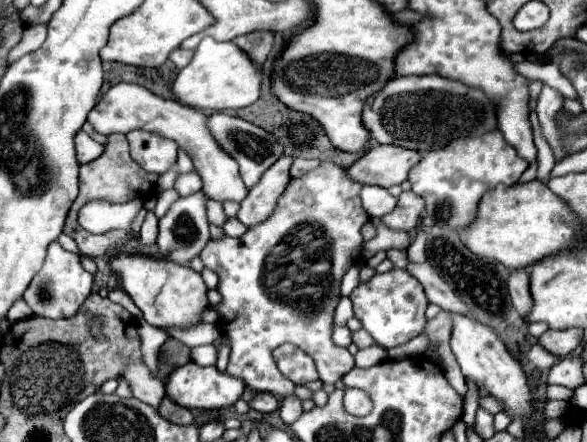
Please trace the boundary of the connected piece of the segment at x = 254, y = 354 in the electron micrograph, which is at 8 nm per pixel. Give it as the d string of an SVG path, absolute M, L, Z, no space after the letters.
M322 162L310 174L290 180L274 214L266 222L248 228L242 238L224 236L216 242L210 240L200 252L204 266L214 270L220 278L218 292L222 300L212 308L220 314L220 330L230 344L226 374L240 378L246 388L274 394L280 400L296 396L296 386L290 380L284 380L272 360L272 350L284 342L292 342L314 358L323 383L335 384L331 374L339 380L355 367L354 356L332 342L332 326L334 310L340 300L340 280L356 264L362 250L360 228L370 220L360 204L360 188L360 184L348 180L344 168L334 162Z

